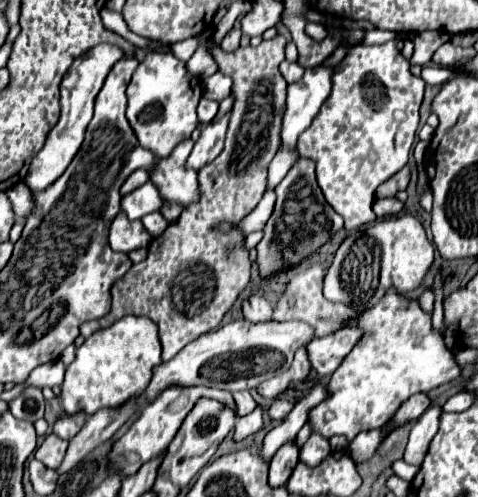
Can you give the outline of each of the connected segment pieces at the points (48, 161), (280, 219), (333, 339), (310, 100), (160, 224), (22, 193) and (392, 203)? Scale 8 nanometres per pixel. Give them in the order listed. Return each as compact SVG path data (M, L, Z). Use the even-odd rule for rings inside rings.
M98 44L92 50L84 52L80 58L74 60L72 68L66 72L64 80L60 82L60 118L56 122L56 126L52 126L52 130L48 132L46 144L40 150L40 154L36 154L36 158L32 160L26 184L32 190L46 190L52 182L56 182L62 172L68 168L68 164L72 162L72 158L76 156L82 140L84 140L84 132L88 122L92 120L92 110L94 110L94 98L100 92L100 86L104 84L110 68L124 56L124 52L120 50L120 46L116 44ZM76 74L76 80L70 84L68 78Z
M300 158L286 178L276 186L276 208L264 228L264 238L258 244L258 266L260 274L268 278L270 274L292 266L294 262L300 262L304 256L318 250L322 244L330 240L334 232L342 228L342 218L324 202L322 190L316 184L314 176L314 162L308 158Z
M344 327L326 337L313 339L308 344L308 358L318 376L328 378L334 374L362 336L360 328Z
M316 66L308 68L300 82L288 86L288 100L282 124L282 144L288 148L296 146L296 140L306 126L318 114L322 102L330 94L332 82L332 66Z
M152 212L152 214L144 216L142 222L144 222L144 226L146 226L146 230L150 232L152 238L160 236L160 234L166 230L166 226L168 226L168 222L164 220L164 216L162 216L160 212Z
M24 182L22 184L16 184L6 194L8 194L8 198L10 198L12 206L14 206L14 212L18 216L24 216L32 208L32 204L30 204L32 202L32 196L30 196L30 190L28 190L28 186Z
M386 198L386 200L376 200L374 202L374 212L378 218L386 218L392 214L398 214L402 210L402 202L396 198Z

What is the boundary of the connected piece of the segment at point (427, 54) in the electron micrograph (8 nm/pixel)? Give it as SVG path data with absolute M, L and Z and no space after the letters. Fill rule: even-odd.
M420 32L420 34L414 34L410 38L414 42L414 54L410 58L410 64L412 66L424 66L430 62L432 54L436 52L438 46L442 46L444 42L452 40L454 42L454 36L448 36L448 34L436 34L436 32Z

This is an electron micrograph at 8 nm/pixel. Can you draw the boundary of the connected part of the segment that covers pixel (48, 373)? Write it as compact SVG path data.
M54 360L54 362L42 364L22 384L22 390L24 390L24 386L40 386L40 388L44 388L44 386L50 386L50 388L52 386L60 386L64 382L65 371L66 366L61 360Z

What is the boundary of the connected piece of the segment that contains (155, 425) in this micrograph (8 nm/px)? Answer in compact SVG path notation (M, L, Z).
M168 386L164 392L160 392L140 414L140 418L134 422L134 426L114 444L112 452L110 452L110 464L112 470L118 472L120 476L132 476L138 472L138 468L148 462L150 458L162 454L168 444L172 442L172 438L176 436L180 424L184 422L186 414L192 410L192 406L200 400L200 398L216 398L222 404L228 404L234 408L234 400L230 392L222 392L216 388L200 388L200 386Z

